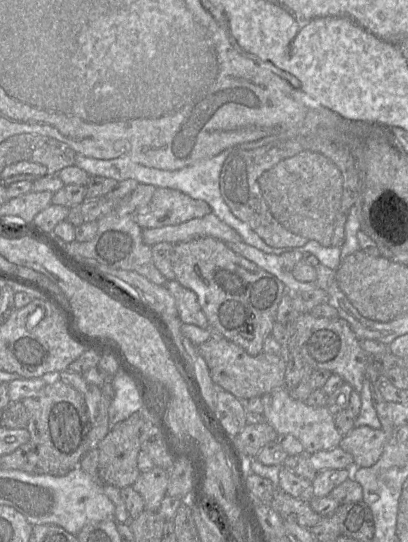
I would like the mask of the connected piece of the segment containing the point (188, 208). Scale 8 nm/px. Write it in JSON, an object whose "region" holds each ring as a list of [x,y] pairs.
{"region":[[[157,188],[149,206],[136,217],[142,229],[182,224],[211,213],[209,204],[193,199],[181,191]]]}

